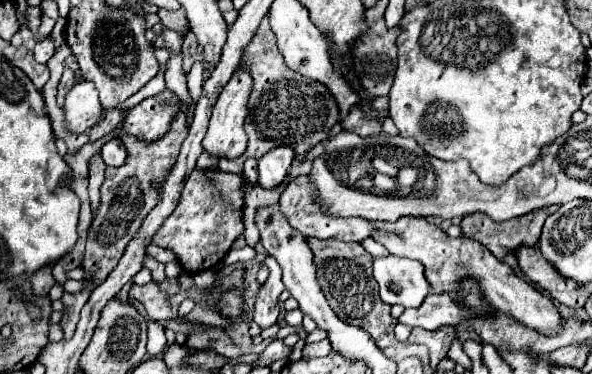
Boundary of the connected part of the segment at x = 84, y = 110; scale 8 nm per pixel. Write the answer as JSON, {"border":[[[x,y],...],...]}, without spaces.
{"border":[[[78,82],[66,96],[64,114],[68,130],[84,132],[92,128],[102,116],[102,104],[96,96],[96,86],[92,82]]]}

